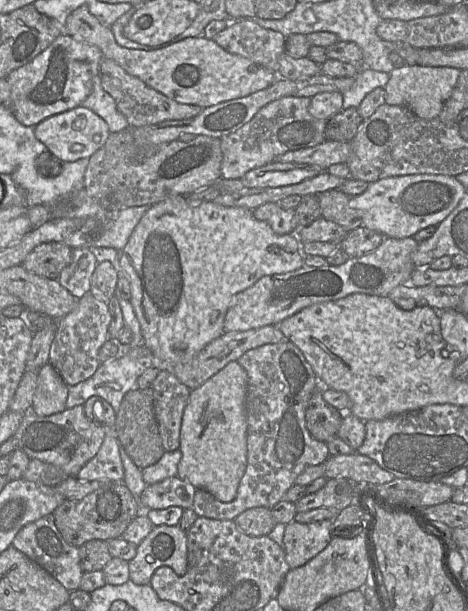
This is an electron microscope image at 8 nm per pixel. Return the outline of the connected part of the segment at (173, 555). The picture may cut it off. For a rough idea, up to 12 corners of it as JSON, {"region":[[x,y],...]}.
{"region":[[154,526],[128,562],[130,580],[150,584],[168,566],[187,572],[187,536]]}

